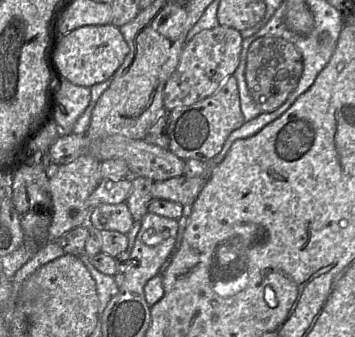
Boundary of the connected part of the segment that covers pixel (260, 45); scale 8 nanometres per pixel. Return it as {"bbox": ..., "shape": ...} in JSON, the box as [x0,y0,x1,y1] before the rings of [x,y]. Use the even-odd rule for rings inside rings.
{"bbox":[245,37,303,113],"shape":[[[277,37],[255,40],[247,51],[245,78],[253,100],[263,113],[278,109],[295,90],[303,73],[300,52],[290,42]]]}

